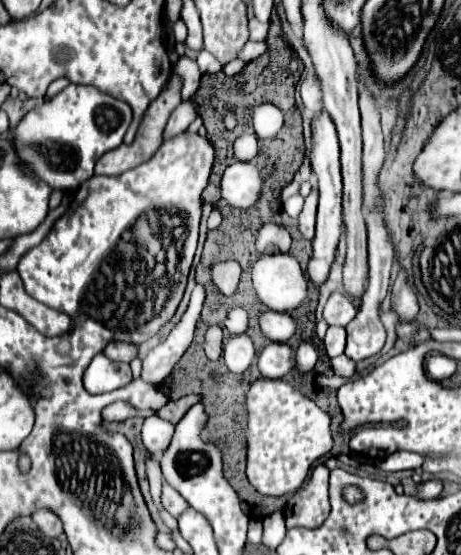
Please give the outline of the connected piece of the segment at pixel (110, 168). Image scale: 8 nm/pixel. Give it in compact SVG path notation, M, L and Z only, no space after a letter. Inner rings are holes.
M172 75L172 81L168 81L168 85L164 87L164 97L160 97L160 101L154 101L150 107L148 107L148 117L144 117L144 121L140 123L140 129L136 133L136 139L132 145L120 145L108 153L104 153L104 157L100 157L100 161L96 163L96 175L120 175L128 169L134 169L142 163L146 163L156 151L158 147L162 145L162 131L168 123L168 117L170 113L178 107L180 103L180 77L178 75Z

